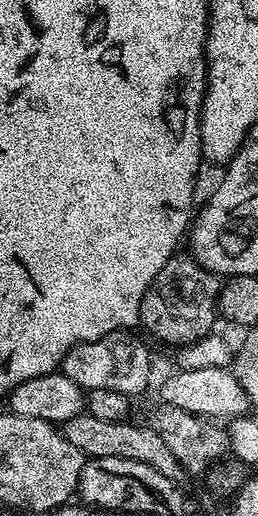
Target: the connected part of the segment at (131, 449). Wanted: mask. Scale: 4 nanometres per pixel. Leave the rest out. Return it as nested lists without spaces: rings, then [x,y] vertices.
[[[89,412],[72,418],[62,424],[62,431],[68,442],[72,446],[82,451],[90,458],[114,457],[126,460],[136,460],[147,466],[152,466],[160,474],[175,482],[182,481],[186,476],[186,471],[179,460],[170,451],[164,442],[164,438],[159,429],[148,426],[138,426],[130,424],[131,421],[106,422],[100,418],[94,418]]]

